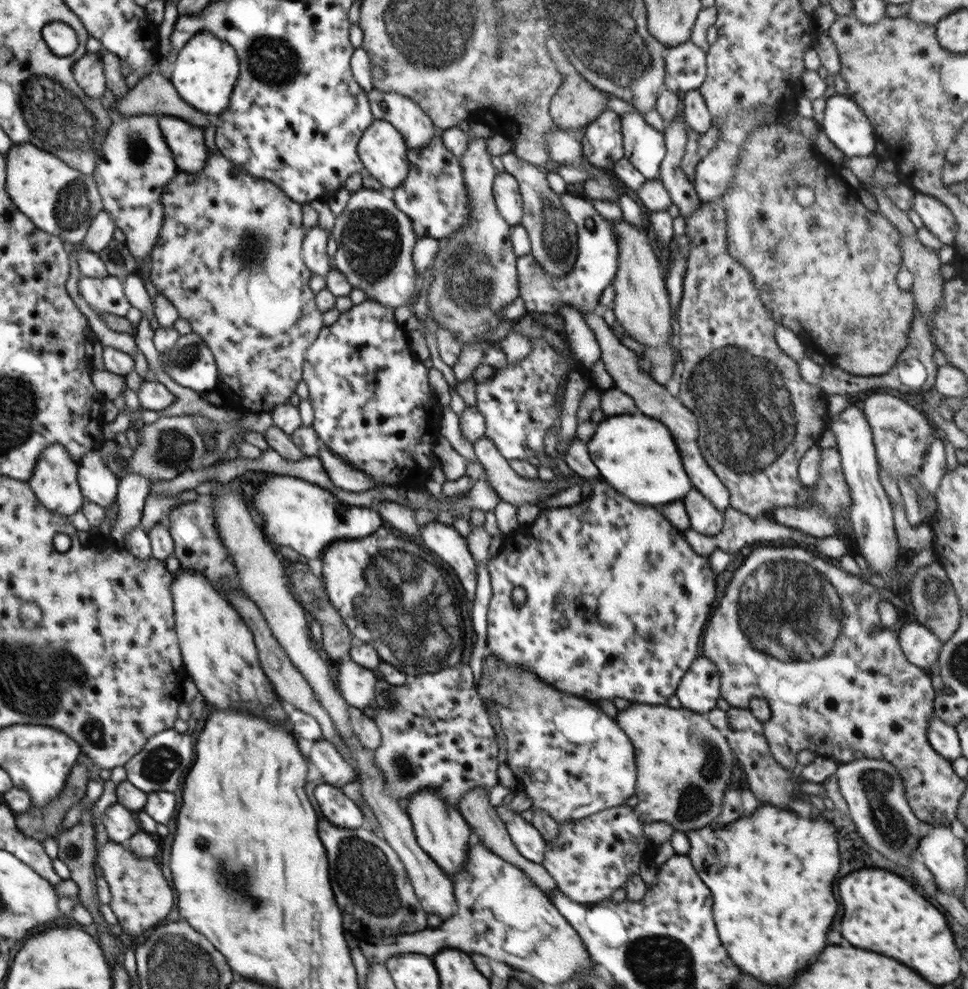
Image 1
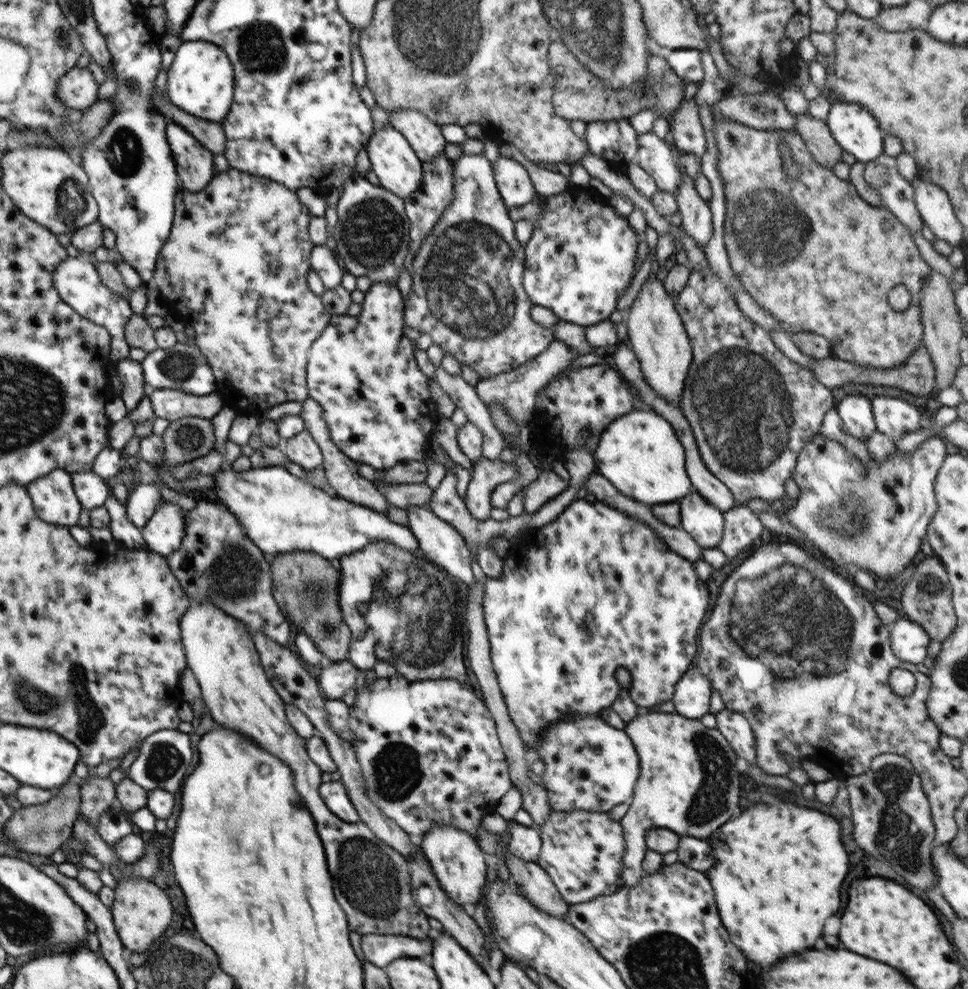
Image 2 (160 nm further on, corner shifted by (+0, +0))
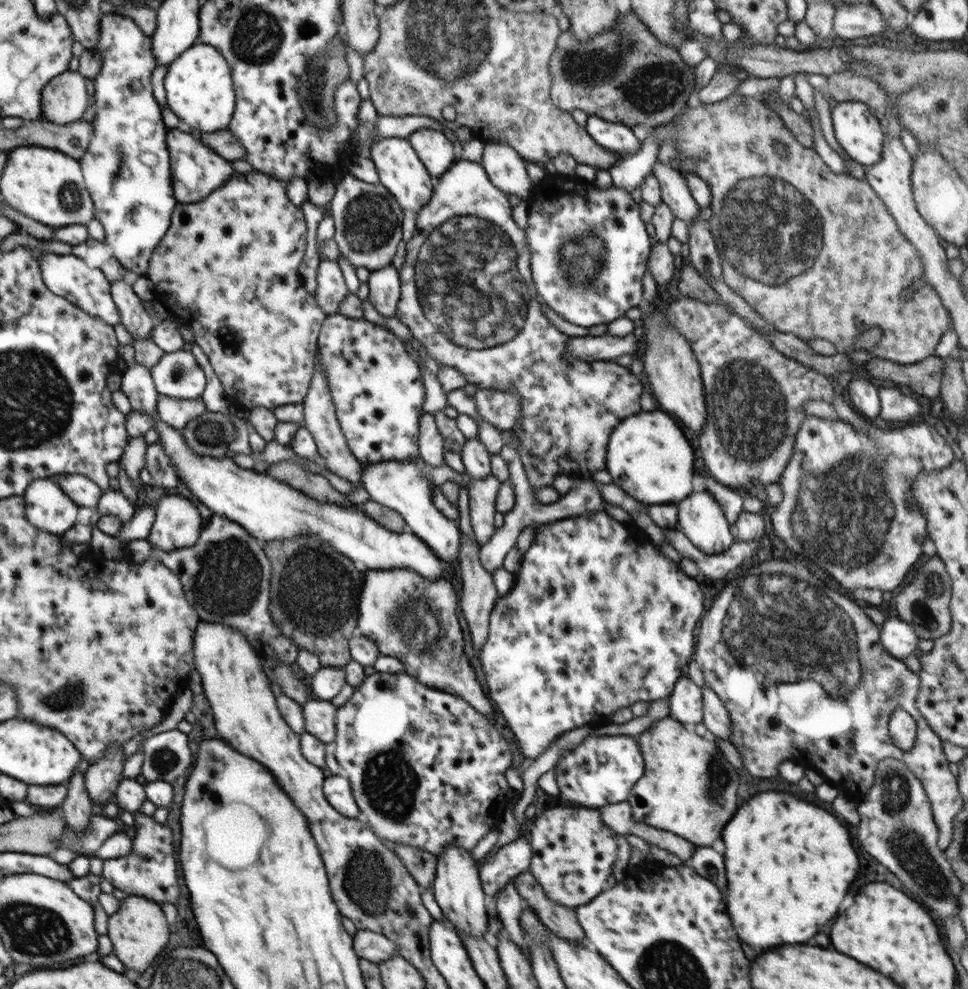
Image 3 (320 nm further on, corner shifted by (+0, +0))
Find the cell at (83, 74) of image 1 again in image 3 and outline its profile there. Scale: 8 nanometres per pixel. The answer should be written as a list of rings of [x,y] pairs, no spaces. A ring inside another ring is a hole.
[[[70,70],[51,78],[41,92],[42,119],[54,124],[68,124],[80,120],[92,99],[86,93],[84,79],[78,71],[71,72]]]

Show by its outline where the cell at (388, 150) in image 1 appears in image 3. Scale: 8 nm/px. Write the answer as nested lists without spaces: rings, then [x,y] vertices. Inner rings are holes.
[[[383,138],[371,146],[369,158],[374,162],[382,183],[403,210],[419,211],[431,199],[435,189],[435,178],[419,159],[407,138]]]

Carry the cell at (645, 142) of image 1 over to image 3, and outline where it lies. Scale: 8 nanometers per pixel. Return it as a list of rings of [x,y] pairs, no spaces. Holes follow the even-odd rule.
[[[657,160],[657,163],[653,166],[653,175],[659,180],[661,199],[670,207],[675,218],[680,218],[680,220],[684,220],[688,223],[692,221],[693,218],[699,216],[701,207],[696,201],[694,201],[694,197],[688,188],[682,172],[672,168],[670,162],[659,162],[659,160]]]

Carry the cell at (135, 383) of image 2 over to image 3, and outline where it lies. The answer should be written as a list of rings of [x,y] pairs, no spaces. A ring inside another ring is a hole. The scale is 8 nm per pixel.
[[[136,362],[129,363],[128,368],[121,374],[120,385],[120,389],[132,405],[132,411],[152,417],[152,428],[158,433],[157,442],[171,458],[176,476],[181,479],[182,484],[185,484],[204,506],[238,523],[261,544],[268,544],[272,540],[288,540],[298,535],[312,535],[312,538],[326,542],[338,553],[347,556],[360,568],[370,570],[409,568],[428,580],[453,577],[434,551],[414,533],[409,530],[392,532],[370,518],[358,505],[340,506],[333,502],[322,502],[268,474],[243,469],[230,457],[195,453],[185,443],[179,429],[172,428],[158,417],[156,408],[159,392],[153,383],[150,369],[145,366]]]

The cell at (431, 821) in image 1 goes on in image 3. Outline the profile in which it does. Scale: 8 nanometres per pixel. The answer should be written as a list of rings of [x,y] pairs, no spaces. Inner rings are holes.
[[[447,846],[437,857],[433,896],[439,908],[461,934],[484,936],[488,928],[487,908],[484,906],[486,895],[480,883],[479,861],[474,861],[468,850],[457,846]]]

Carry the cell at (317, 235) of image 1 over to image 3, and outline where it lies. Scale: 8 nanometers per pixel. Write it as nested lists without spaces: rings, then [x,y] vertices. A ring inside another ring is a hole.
[[[327,259],[320,260],[317,269],[315,298],[320,309],[327,315],[338,314],[338,307],[349,291],[341,270],[341,264]]]

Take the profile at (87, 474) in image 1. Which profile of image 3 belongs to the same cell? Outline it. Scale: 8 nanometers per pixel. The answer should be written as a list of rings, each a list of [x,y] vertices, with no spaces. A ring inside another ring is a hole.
[[[58,473],[49,476],[80,507],[97,506],[101,488],[83,474]]]

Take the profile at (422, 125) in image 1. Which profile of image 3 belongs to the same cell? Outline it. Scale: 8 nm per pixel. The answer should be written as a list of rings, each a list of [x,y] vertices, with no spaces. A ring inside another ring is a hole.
[[[421,128],[413,132],[407,139],[435,179],[443,175],[458,159],[456,146],[441,130]]]

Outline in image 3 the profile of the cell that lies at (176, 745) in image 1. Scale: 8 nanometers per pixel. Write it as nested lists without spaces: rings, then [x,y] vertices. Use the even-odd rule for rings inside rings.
[[[178,729],[151,736],[144,742],[142,748],[144,748],[144,764],[140,776],[145,778],[146,783],[162,780],[174,785],[176,780],[183,776],[192,764],[192,752],[188,743],[188,735]]]

